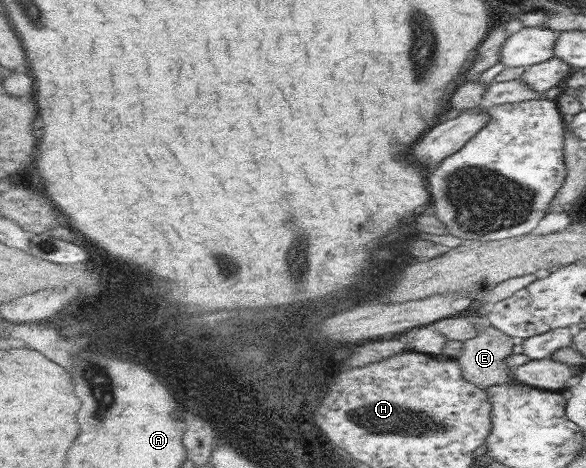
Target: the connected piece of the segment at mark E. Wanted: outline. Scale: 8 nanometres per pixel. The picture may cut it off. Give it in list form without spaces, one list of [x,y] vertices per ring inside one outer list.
[[[476,313],[476,315],[480,317],[480,320],[476,322],[478,329],[480,329],[480,334],[475,338],[462,341],[462,344],[464,344],[462,354],[455,358],[455,361],[460,364],[462,372],[464,372],[464,379],[483,390],[506,383],[510,385],[521,384],[515,380],[514,368],[506,363],[506,360],[514,355],[514,346],[518,341],[496,329],[494,325],[487,321],[486,316],[481,316],[479,313]]]

